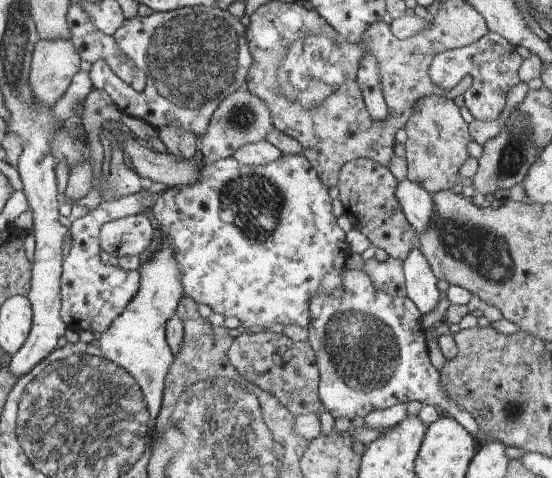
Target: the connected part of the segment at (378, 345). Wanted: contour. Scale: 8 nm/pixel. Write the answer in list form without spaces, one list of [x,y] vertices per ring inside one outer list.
[[[345,269],[344,270],[344,283],[342,284],[344,288],[344,294],[341,297],[337,295],[326,295],[325,293],[319,293],[316,297],[312,298],[311,304],[311,319],[312,322],[309,323],[308,331],[308,342],[312,345],[312,348],[316,353],[316,363],[320,364],[321,371],[321,382],[319,386],[319,395],[323,402],[322,408],[326,410],[333,416],[335,420],[337,418],[347,418],[347,420],[355,420],[355,418],[365,418],[370,412],[379,409],[388,409],[400,404],[409,403],[412,400],[419,400],[423,405],[433,405],[433,406],[441,406],[447,414],[451,414],[451,416],[460,421],[462,425],[466,429],[469,429],[470,433],[473,433],[473,436],[477,435],[478,438],[483,438],[483,442],[489,441],[488,434],[485,434],[483,430],[481,430],[479,426],[479,422],[475,419],[475,417],[469,411],[461,408],[455,401],[449,398],[448,394],[444,391],[443,386],[439,386],[439,372],[433,368],[433,364],[431,364],[431,360],[429,360],[429,354],[427,354],[427,344],[425,344],[425,334],[423,334],[423,328],[421,328],[421,311],[417,308],[417,305],[408,297],[396,297],[391,296],[385,291],[378,291],[376,286],[373,286],[373,304],[371,304],[371,277],[368,272],[360,271],[356,269]]]

